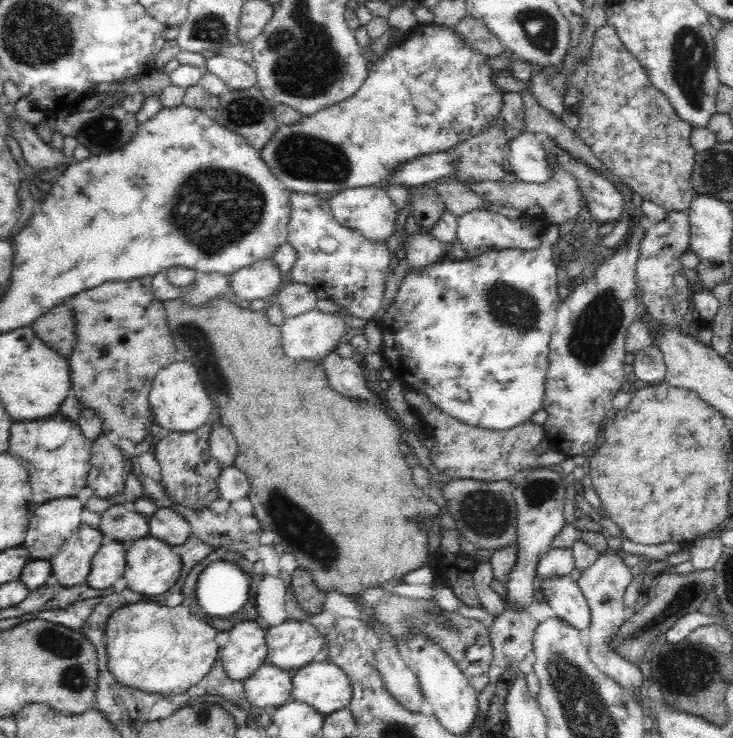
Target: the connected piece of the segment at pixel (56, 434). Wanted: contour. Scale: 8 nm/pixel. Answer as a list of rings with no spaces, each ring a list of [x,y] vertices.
[[[48,415],[33,421],[14,422],[8,454],[26,460],[34,500],[38,504],[44,504],[56,498],[76,497],[87,486],[92,443],[93,441],[84,436],[77,421],[64,415]]]

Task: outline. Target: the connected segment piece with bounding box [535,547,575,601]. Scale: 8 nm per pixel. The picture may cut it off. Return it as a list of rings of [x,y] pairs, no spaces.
[[[552,548],[544,557],[542,557],[536,568],[536,598],[539,601],[543,600],[543,596],[539,594],[539,582],[549,576],[564,576],[570,575],[570,572],[575,568],[574,553],[570,548]]]

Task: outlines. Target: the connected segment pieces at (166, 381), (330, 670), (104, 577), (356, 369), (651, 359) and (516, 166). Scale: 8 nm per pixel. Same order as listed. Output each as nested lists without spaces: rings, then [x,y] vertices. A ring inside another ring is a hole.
[[[183,359],[165,366],[156,374],[149,392],[149,404],[155,424],[171,432],[192,432],[213,419],[214,402],[204,389],[194,366]]]
[[[310,661],[291,675],[292,698],[327,715],[347,706],[351,699],[348,677],[328,661]]]
[[[104,538],[92,559],[85,584],[94,590],[109,592],[112,583],[124,574],[125,549],[122,542]]]
[[[332,349],[324,354],[320,366],[335,392],[367,401],[372,398],[372,393],[366,388],[367,380],[360,364],[356,358],[344,359]]]
[[[655,345],[636,353],[633,366],[636,378],[644,384],[656,385],[665,381],[666,366],[664,358]]]
[[[532,132],[509,139],[506,163],[510,176],[525,183],[544,184],[553,175],[549,153]]]

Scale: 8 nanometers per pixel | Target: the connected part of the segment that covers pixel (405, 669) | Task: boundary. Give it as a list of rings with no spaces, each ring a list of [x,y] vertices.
[[[354,595],[349,596],[350,600],[358,606],[360,612],[366,615],[364,622],[370,627],[370,631],[374,633],[377,638],[378,644],[377,647],[373,650],[373,657],[376,661],[376,670],[378,674],[382,677],[385,687],[388,689],[389,693],[392,693],[392,696],[396,697],[396,700],[400,701],[400,704],[404,705],[407,709],[410,709],[412,712],[420,712],[420,700],[423,694],[419,688],[419,682],[417,679],[417,674],[408,664],[408,661],[403,655],[403,651],[399,648],[398,644],[395,642],[394,637],[389,632],[389,628],[385,626],[382,621],[376,619],[375,608],[372,609],[372,605],[364,600],[364,597]]]

